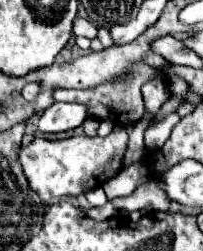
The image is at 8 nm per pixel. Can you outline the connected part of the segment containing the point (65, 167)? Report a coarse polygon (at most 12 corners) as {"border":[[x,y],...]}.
{"border":[[127,132],[35,138],[19,160],[49,204],[115,178]]}

